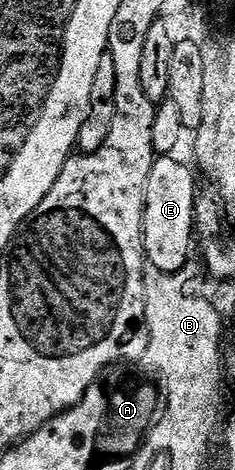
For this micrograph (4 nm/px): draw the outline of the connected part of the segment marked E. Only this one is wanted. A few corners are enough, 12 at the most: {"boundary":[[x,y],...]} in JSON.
{"boundary":[[164,154],[144,203],[144,255],[168,273],[190,261],[197,173]]}

